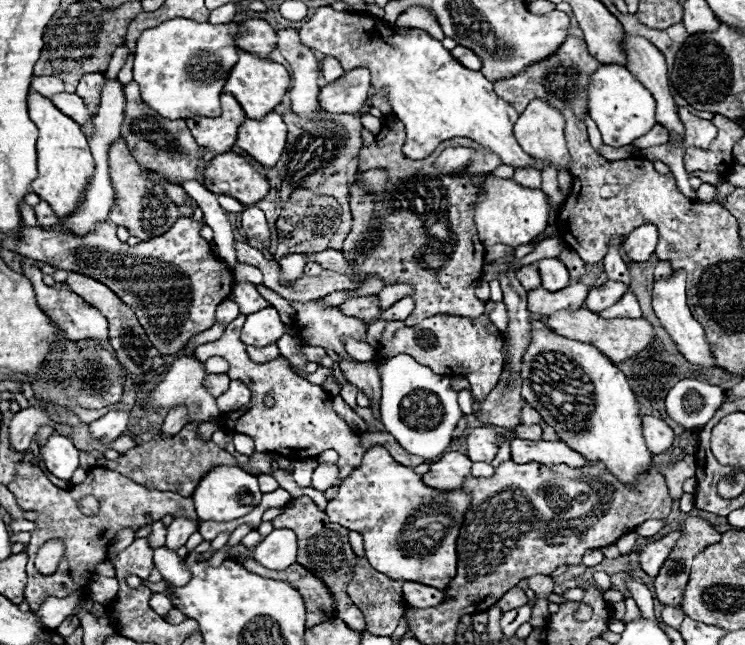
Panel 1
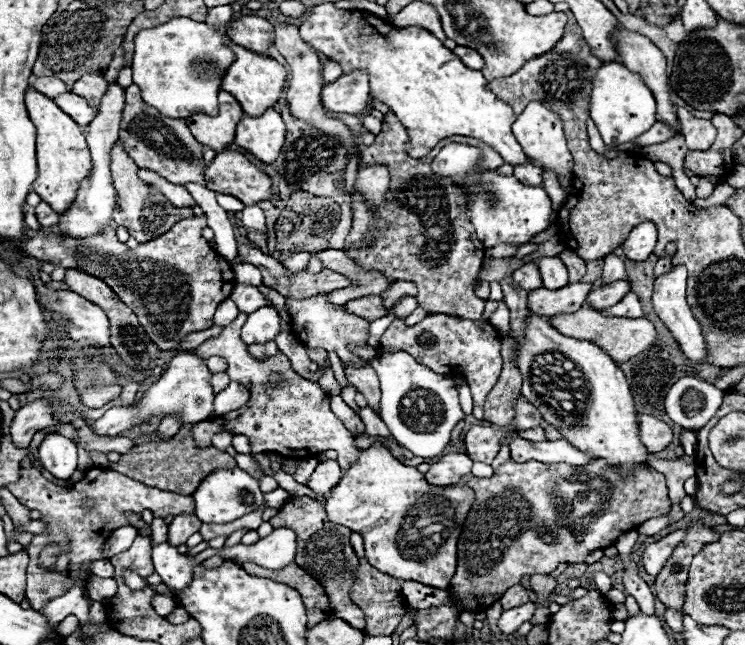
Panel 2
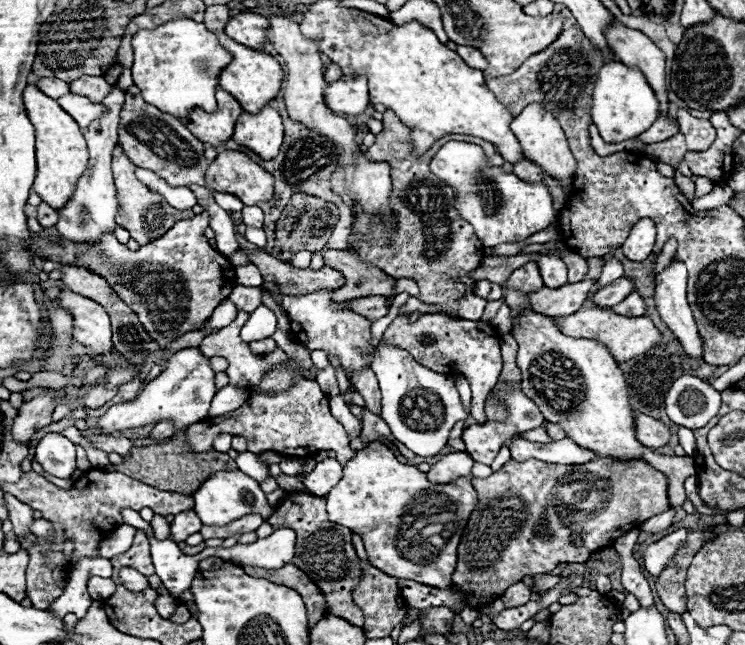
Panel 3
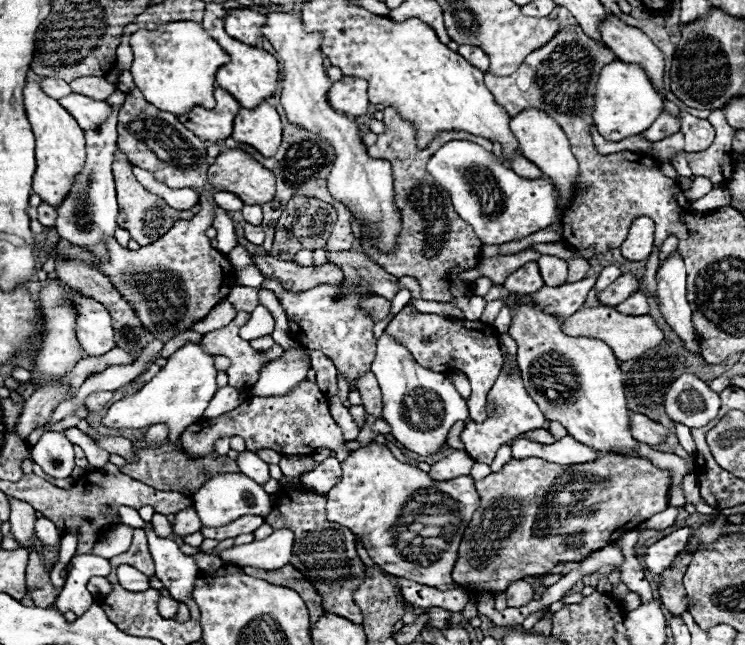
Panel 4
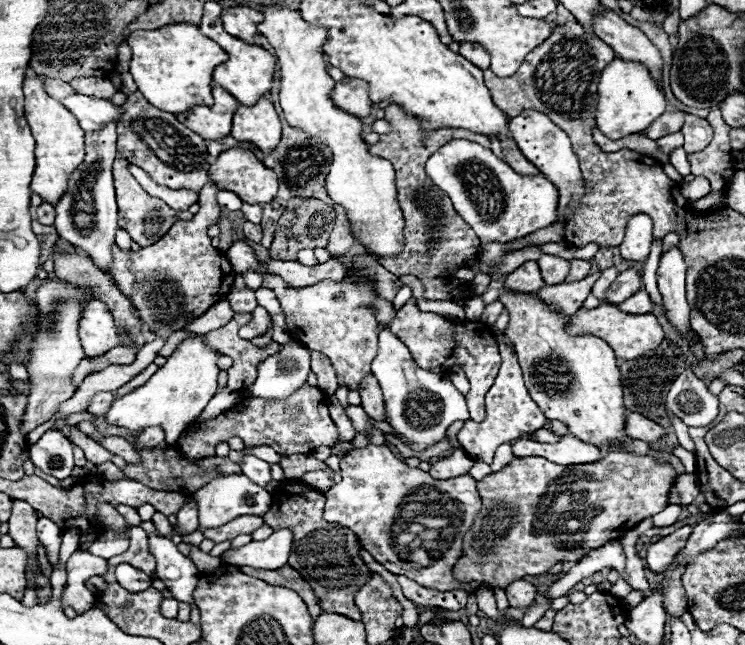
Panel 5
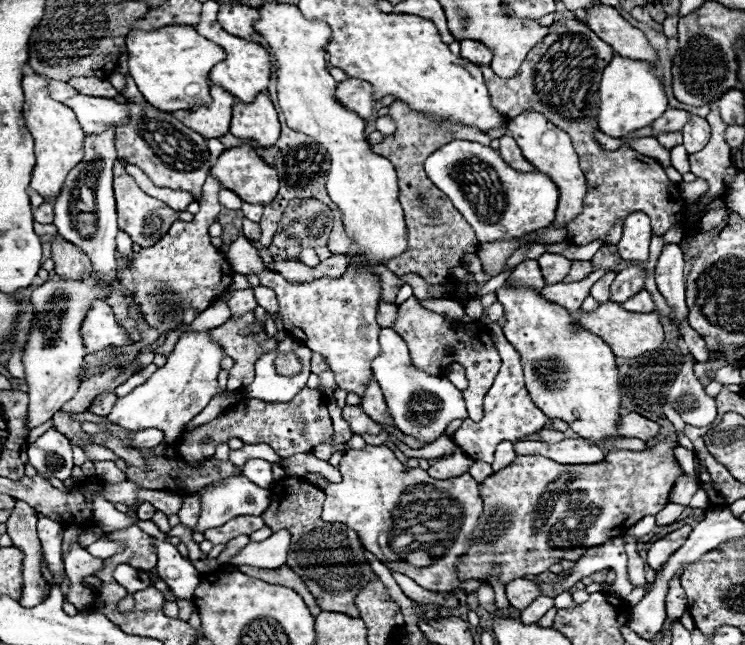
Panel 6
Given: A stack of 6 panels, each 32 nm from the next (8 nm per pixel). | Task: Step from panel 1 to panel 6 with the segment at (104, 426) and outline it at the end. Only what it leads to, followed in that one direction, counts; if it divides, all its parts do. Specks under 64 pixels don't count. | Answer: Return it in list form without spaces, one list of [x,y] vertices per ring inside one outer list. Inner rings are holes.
[[[184,330],[174,346],[174,350],[170,352],[168,356],[168,362],[158,368],[142,386],[136,386],[128,396],[124,398],[118,398],[116,406],[112,408],[112,412],[108,414],[108,420],[112,424],[118,424],[118,426],[124,426],[126,430],[132,430],[132,432],[138,432],[138,430],[146,430],[146,428],[160,428],[164,434],[172,436],[176,434],[176,438],[180,436],[180,430],[182,426],[192,420],[198,412],[202,412],[208,402],[212,400],[212,396],[218,394],[218,374],[220,374],[220,362],[224,358],[224,348],[220,344],[216,344],[212,338],[210,338],[210,330],[206,332],[194,332],[194,330]]]

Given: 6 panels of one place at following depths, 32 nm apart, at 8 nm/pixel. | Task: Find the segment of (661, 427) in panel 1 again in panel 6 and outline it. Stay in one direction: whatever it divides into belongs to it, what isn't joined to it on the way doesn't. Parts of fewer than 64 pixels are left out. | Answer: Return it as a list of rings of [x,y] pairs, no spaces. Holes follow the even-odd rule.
[[[624,412],[618,422],[618,434],[628,438],[640,438],[640,440],[652,440],[660,432],[660,424],[654,420],[648,420],[636,412]]]

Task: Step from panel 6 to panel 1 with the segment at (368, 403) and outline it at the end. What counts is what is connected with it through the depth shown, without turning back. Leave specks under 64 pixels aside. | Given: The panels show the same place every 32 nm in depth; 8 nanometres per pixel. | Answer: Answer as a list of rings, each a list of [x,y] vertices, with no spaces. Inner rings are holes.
[[[340,358],[340,368],[346,376],[346,380],[370,400],[378,402],[380,400],[380,376],[372,362],[352,362],[352,360],[342,360]]]

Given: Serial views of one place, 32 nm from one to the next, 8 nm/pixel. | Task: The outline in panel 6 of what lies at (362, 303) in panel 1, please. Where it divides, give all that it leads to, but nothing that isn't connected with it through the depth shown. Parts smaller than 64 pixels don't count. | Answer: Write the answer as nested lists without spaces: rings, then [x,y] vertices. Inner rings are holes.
[[[386,302],[378,304],[378,324],[380,326],[392,326],[392,322],[396,322],[396,318],[398,318],[396,304],[386,304]]]

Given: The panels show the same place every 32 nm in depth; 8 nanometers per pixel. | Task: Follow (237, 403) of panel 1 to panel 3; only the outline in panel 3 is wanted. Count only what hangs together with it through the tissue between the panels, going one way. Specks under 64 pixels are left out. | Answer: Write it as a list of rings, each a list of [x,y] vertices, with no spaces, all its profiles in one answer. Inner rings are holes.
[[[224,386],[216,392],[216,396],[212,398],[210,410],[208,410],[208,418],[220,416],[220,414],[228,414],[236,408],[240,408],[246,400],[248,400],[250,392],[248,388],[238,388],[238,386]]]

